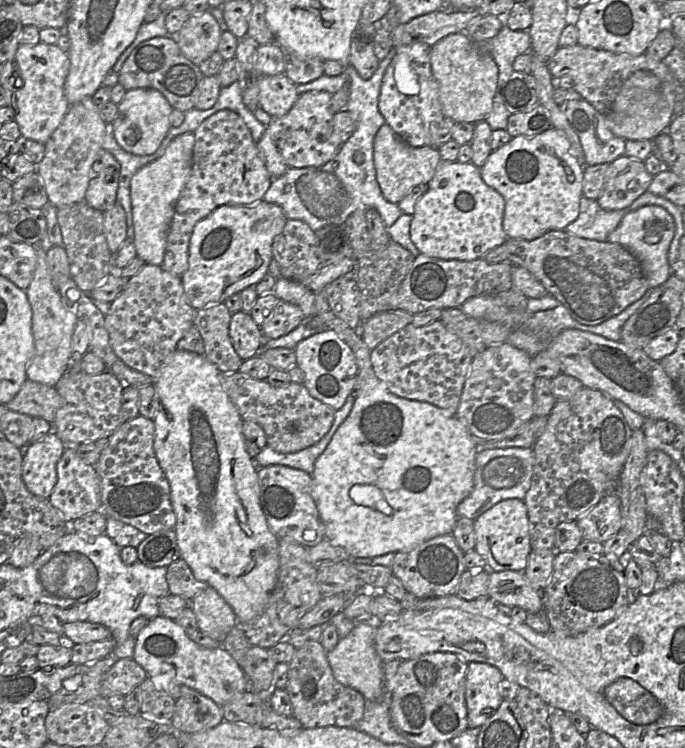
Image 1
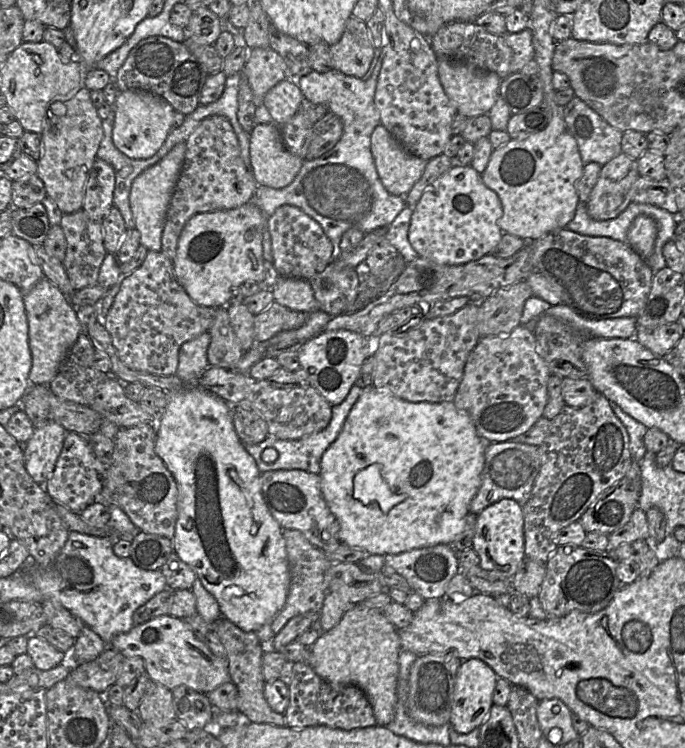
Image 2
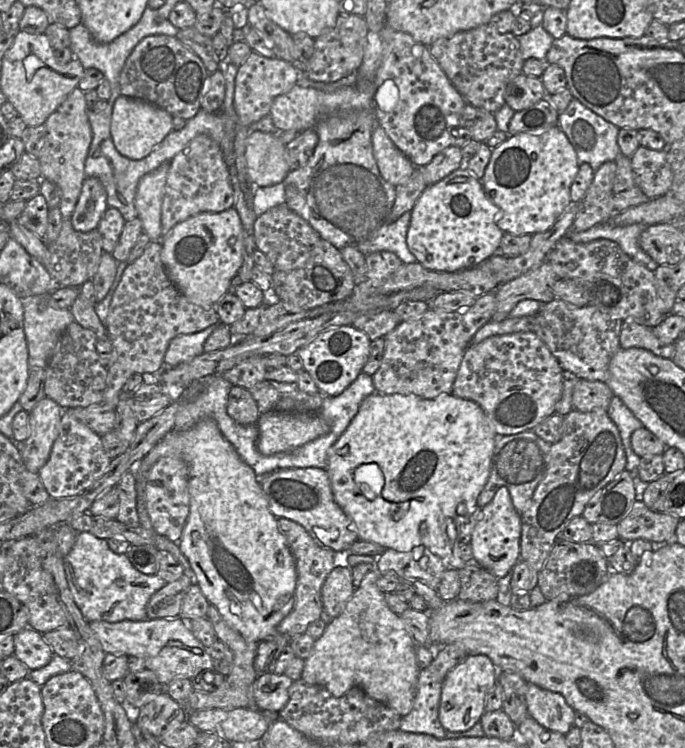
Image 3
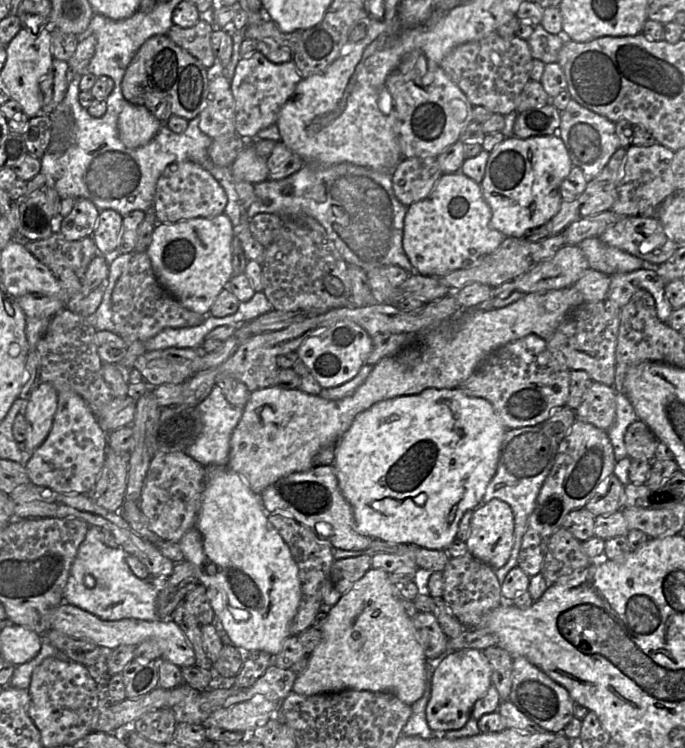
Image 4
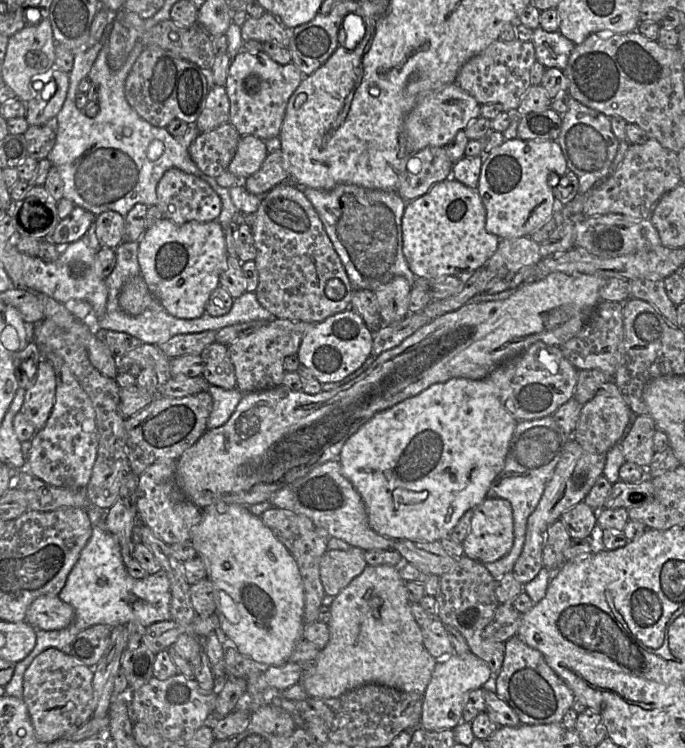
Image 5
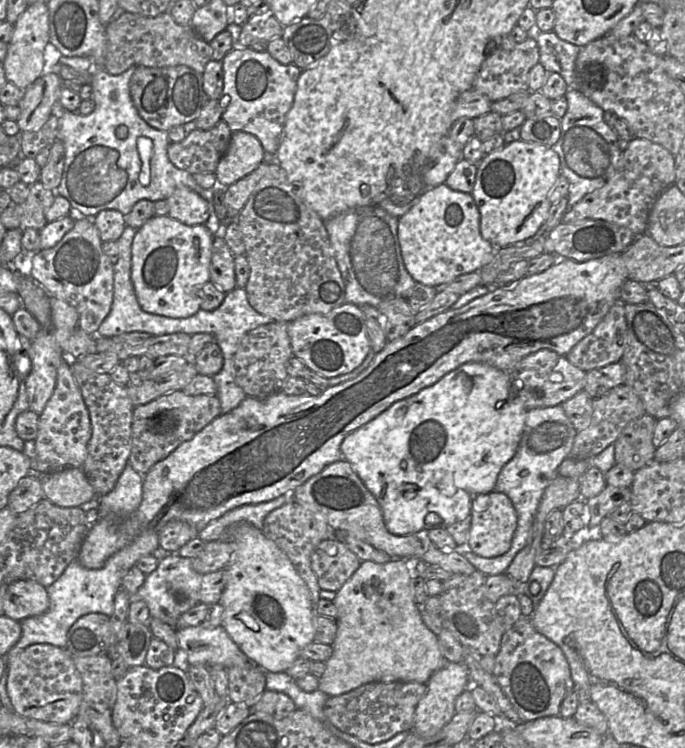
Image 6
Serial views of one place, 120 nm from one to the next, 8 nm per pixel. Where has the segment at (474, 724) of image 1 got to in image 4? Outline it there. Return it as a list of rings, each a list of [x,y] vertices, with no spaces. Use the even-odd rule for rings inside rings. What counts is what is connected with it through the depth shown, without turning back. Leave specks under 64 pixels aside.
[[[482,650],[448,651],[432,668],[431,696],[426,707],[426,720],[434,732],[461,729],[471,718],[475,702],[492,685],[491,666]]]

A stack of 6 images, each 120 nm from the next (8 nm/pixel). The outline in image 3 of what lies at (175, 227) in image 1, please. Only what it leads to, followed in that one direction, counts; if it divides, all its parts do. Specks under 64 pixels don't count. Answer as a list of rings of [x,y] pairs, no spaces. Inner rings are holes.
[[[199,134],[183,151],[171,160],[162,203],[162,238],[167,236],[180,222],[202,213],[220,213],[234,207],[234,204],[234,189],[230,181],[229,169],[225,162],[222,148],[209,135]]]

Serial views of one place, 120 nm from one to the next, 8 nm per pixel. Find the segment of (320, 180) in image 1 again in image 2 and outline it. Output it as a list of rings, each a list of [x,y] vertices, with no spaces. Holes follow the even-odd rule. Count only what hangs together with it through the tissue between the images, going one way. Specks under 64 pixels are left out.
[[[375,49],[368,74],[362,79],[335,70],[326,73],[313,70],[298,79],[297,85],[306,102],[323,105],[341,119],[342,137],[322,157],[304,160],[295,179],[285,188],[274,189],[259,185],[256,190],[256,204],[267,216],[272,216],[282,205],[292,205],[301,209],[321,226],[336,248],[342,235],[352,227],[360,229],[365,234],[378,228],[389,227],[385,239],[406,263],[411,263],[419,259],[408,240],[413,208],[406,207],[405,197],[394,196],[384,188],[370,148],[372,132],[381,124],[380,114],[374,103],[381,62],[382,55]]]

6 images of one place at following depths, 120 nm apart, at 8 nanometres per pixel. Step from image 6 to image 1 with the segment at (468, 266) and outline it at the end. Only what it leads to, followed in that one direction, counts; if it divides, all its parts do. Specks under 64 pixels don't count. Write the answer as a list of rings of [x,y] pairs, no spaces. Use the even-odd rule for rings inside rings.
[[[441,161],[427,185],[427,192],[416,203],[410,225],[411,240],[422,255],[441,260],[473,261],[506,243],[508,237],[502,226],[505,201],[501,194],[484,183],[480,168],[471,162]]]

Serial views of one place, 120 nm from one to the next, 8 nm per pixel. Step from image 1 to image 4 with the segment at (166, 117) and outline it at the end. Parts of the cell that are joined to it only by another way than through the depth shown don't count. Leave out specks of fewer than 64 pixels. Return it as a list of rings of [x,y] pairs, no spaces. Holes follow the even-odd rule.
[[[128,101],[118,117],[119,137],[128,148],[138,148],[149,143],[162,125],[166,124],[148,109]]]

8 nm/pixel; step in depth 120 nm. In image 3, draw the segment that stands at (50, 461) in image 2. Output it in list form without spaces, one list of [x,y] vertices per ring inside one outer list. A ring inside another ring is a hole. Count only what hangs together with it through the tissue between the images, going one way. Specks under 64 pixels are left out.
[[[45,397],[29,413],[29,436],[21,457],[26,469],[38,474],[47,462],[53,443],[60,431],[62,408]]]

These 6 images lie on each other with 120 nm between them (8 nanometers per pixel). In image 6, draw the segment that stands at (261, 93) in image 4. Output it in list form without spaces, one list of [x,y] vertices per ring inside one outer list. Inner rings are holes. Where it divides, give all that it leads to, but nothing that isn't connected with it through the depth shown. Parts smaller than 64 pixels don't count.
[[[235,46],[221,61],[224,77],[219,99],[223,109],[222,120],[232,132],[251,133],[259,139],[267,153],[276,154],[302,70],[293,63],[279,63],[267,51],[257,52],[250,47]]]

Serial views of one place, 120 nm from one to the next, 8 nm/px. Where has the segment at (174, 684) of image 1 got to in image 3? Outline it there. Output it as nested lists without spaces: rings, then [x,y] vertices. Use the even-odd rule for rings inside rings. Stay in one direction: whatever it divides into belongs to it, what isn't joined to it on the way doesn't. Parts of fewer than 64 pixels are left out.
[[[184,619],[123,620],[115,623],[93,621],[89,622],[89,626],[106,654],[143,658],[146,669],[152,670],[164,687],[176,678],[192,680],[203,670],[214,670],[213,660],[207,648],[195,638]]]

